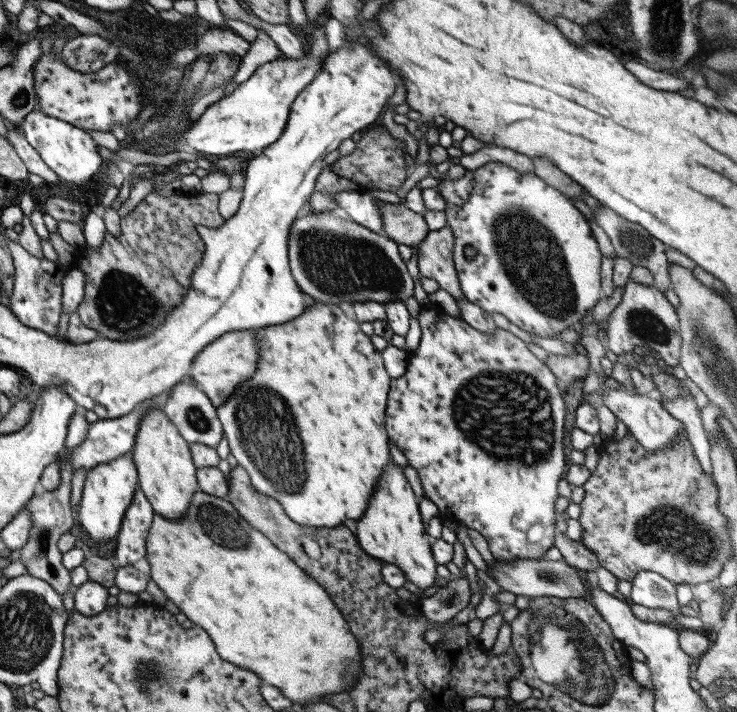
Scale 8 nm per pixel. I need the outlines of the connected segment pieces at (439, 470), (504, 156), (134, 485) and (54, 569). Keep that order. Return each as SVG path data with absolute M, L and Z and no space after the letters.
M421 310L417 316L419 328L421 328L421 340L415 350L415 354L409 356L409 364L405 368L405 374L401 378L391 380L391 388L387 394L387 408L385 408L385 430L389 436L389 442L397 446L397 450L407 458L407 466L413 468L419 474L423 494L427 500L431 500L437 506L437 516L449 518L459 522L461 526L477 530L489 546L489 552L497 562L513 564L517 560L541 560L549 548L553 548L553 536L555 536L555 520L559 514L555 514L555 502L557 502L557 482L559 476L565 472L565 454L563 454L563 418L565 418L565 406L561 400L561 392L557 386L555 374L547 368L545 362L537 360L527 348L525 342L521 342L517 336L495 330L495 334L487 336L473 328L469 328L461 318L451 318L439 310Z
M493 146L493 148L483 148L483 150L477 150L473 154L467 154L463 158L459 158L459 164L473 172L477 166L483 166L487 162L495 162L495 164L505 164L513 170L517 170L519 174L533 174L535 172L535 166L533 166L533 158L527 156L527 154L519 154L515 152L513 148L507 148L507 146Z
M123 454L115 460L93 466L85 474L83 494L81 494L81 502L79 502L79 524L81 524L81 528L97 542L107 542L107 540L115 538L119 534L127 506L135 500L133 496L135 496L137 488L139 488L139 476L137 476L137 470L135 470L131 456Z
M77 408L71 416L71 420L67 422L67 436L65 436L65 446L63 452L59 456L59 474L61 474L61 484L57 490L53 492L45 492L43 496L33 496L25 508L31 510L33 516L33 530L29 534L29 542L21 548L21 562L27 566L29 576L41 578L45 580L53 590L57 590L59 594L67 592L67 588L71 586L69 582L69 570L63 566L63 556L57 548L57 540L69 532L69 528L73 526L73 508L71 508L71 478L73 478L73 450L79 448L79 444L87 438L87 430L89 430L89 422L85 420L85 410Z

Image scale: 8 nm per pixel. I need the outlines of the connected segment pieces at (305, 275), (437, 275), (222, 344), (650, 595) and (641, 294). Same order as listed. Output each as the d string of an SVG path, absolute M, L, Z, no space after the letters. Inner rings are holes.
M331 212L319 214L319 216L305 216L301 214L289 230L289 270L293 274L293 280L299 284L299 290L317 300L317 304L339 304L339 302L377 302L377 304L389 304L389 302L405 302L413 296L413 280L407 272L407 262L399 258L399 244L389 240L387 236L379 236L369 232L367 228L339 220Z
M441 228L427 232L425 240L417 246L419 250L417 270L421 276L433 278L439 284L439 288L449 292L455 300L467 300L455 272L453 246L455 246L455 238L451 230Z
M257 330L227 332L217 340L213 340L211 344L207 344L193 358L189 376L193 378L193 384L207 394L213 408L219 410L219 406L223 406L229 400L229 396L239 388L239 384L245 384L247 380L251 380L251 376L255 376L255 370L259 364L259 350L261 348L259 348Z
M637 572L631 580L631 594L629 600L637 606L645 608L665 608L665 610L679 610L675 598L675 584L659 576L657 572Z
M627 282L623 288L623 296L619 304L613 308L607 320L607 348L615 354L633 354L635 348L649 352L657 352L667 366L677 366L681 356L681 334L679 334L679 316L677 310L665 300L663 292L653 286L643 286L635 282Z

